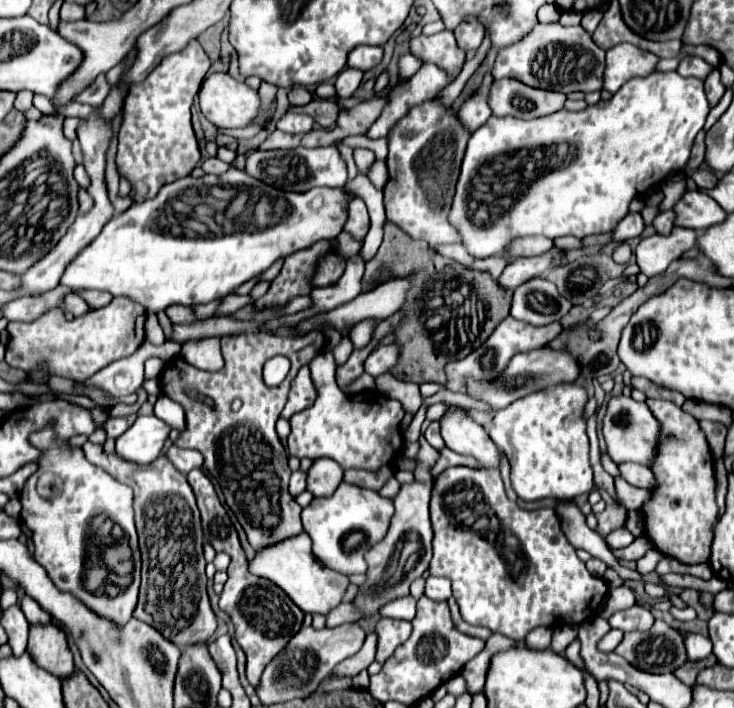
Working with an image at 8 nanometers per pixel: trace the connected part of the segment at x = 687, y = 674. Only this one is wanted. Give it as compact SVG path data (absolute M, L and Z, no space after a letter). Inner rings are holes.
M710 654L708 658L704 658L704 660L694 660L694 662L684 662L682 666L678 666L676 670L674 670L674 676L678 676L684 684L688 684L688 686L694 686L694 680L696 680L696 674L698 674L698 670L700 668L704 668L704 666L710 666L710 664L714 664L716 662L716 656L714 654Z

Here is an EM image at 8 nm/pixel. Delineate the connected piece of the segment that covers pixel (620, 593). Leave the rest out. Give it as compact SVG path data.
M618 586L614 590L610 590L606 602L604 602L604 608L602 608L602 616L604 618L610 618L614 612L618 610L626 610L626 608L632 608L636 602L634 598L634 592L628 588L628 586Z

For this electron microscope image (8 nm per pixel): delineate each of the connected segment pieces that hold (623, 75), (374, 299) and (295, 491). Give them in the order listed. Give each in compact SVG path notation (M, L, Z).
M618 44L606 52L606 72L604 72L604 90L618 92L624 82L634 76L648 76L656 70L658 56L644 52L632 44Z
M396 278L396 280L384 282L384 286L380 284L378 288L370 290L366 294L358 294L354 300L350 300L348 304L344 304L344 306L332 310L332 312L318 314L310 320L304 320L296 328L302 334L306 334L318 324L332 322L342 332L342 336L348 336L346 328L354 326L360 320L366 320L366 318L384 320L384 318L396 314L404 304L406 292L408 292L408 280L406 278Z
M296 470L296 472L292 472L292 476L290 476L290 488L288 488L288 492L296 498L300 492L304 492L306 490L306 472L300 472L300 470Z

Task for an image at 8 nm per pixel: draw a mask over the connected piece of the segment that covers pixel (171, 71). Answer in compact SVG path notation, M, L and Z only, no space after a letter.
M198 40L176 54L168 54L142 82L130 86L124 100L124 122L118 136L118 172L132 182L130 196L136 202L154 198L160 186L188 176L200 164L198 142L190 124L190 106L210 68L210 60Z

